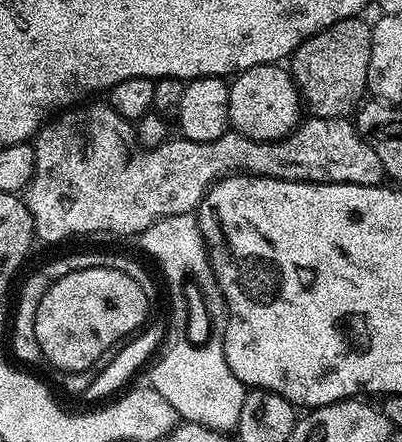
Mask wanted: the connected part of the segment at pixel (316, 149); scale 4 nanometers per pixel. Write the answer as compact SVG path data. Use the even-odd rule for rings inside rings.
M106 102L90 103L75 105L56 114L40 126L33 139L35 168L25 192L25 202L33 217L36 236L47 243L59 243L70 235L95 235L98 231L139 237L156 219L194 212L215 180L232 173L264 175L298 183L352 183L370 187L380 186L385 179L381 160L377 153L373 153L373 145L357 133L354 122L347 117L307 117L283 139L273 141L253 141L231 129L226 135L217 137L217 141L198 143L171 137L156 147L144 147L135 136L132 120L122 119Z

